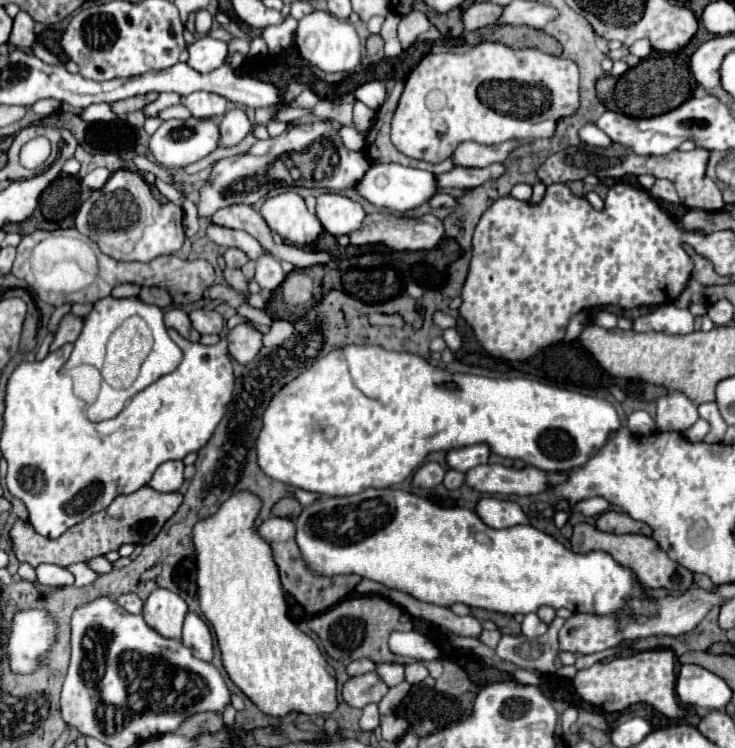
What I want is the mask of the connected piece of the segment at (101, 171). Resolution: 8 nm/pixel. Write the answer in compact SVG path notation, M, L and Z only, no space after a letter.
M95 168L95 170L91 170L91 172L83 178L83 182L85 182L85 186L89 186L91 190L99 190L99 188L107 182L109 176L111 176L111 172L109 172L107 168Z

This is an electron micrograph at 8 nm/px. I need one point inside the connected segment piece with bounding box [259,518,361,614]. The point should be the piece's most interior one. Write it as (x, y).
(316, 594)

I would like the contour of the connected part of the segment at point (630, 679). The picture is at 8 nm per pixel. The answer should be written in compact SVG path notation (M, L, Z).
M667 648L637 652L629 658L601 660L587 670L579 670L577 680L573 678L573 686L577 682L577 694L603 712L621 712L631 704L647 702L665 718L681 718L683 710L675 698L675 672L671 666L675 666L673 652Z

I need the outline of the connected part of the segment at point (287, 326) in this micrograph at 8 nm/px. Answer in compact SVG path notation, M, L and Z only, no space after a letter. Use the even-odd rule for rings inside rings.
M275 320L271 326L271 332L263 336L263 344L267 348L275 348L275 346L281 346L281 342L285 342L291 336L293 336L293 324L285 320Z

